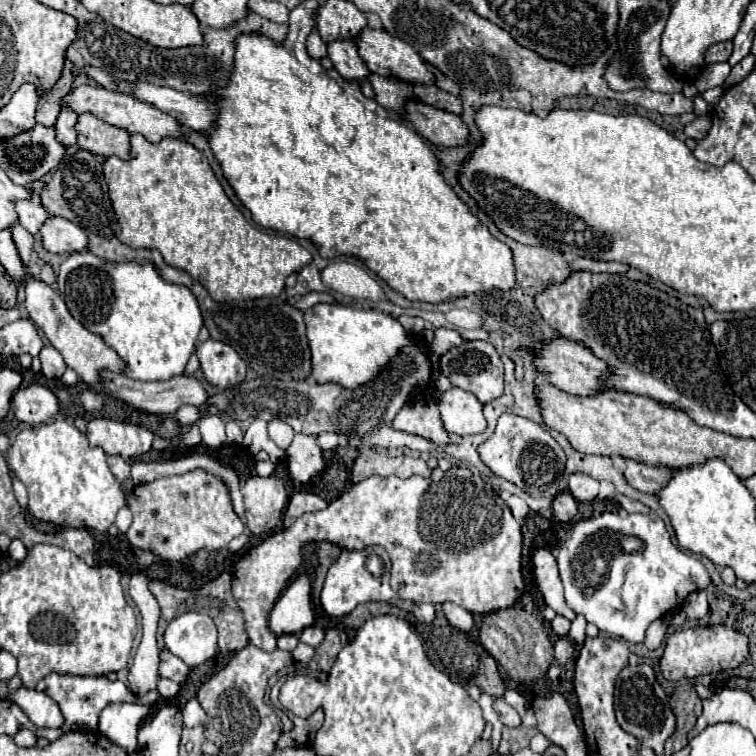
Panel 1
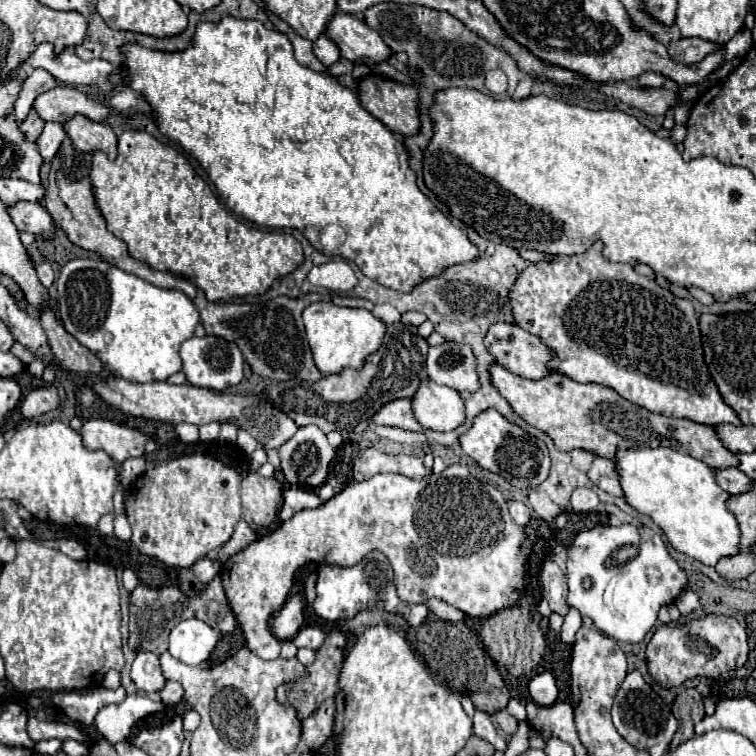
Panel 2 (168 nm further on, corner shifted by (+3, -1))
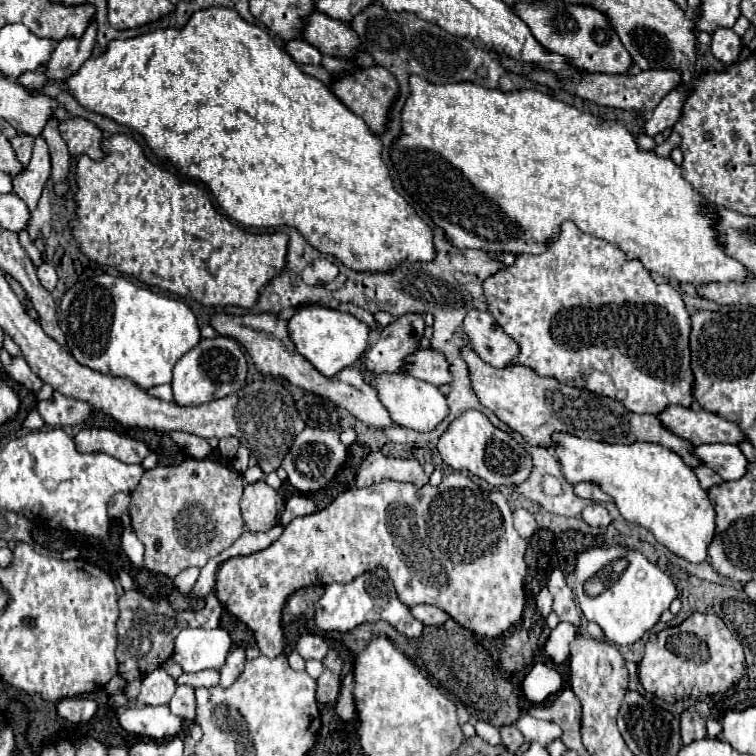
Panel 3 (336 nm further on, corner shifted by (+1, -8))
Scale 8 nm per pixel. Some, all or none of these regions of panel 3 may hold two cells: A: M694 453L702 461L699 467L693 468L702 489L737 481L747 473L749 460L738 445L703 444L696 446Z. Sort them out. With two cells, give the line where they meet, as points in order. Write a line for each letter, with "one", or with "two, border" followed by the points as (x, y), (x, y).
A: two, border (702, 464), (708, 466), (725, 481)

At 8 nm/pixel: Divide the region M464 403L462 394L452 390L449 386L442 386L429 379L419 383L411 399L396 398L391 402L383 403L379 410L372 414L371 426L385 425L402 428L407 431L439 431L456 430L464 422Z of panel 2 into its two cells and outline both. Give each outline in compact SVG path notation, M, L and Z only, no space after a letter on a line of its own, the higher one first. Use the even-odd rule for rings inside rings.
M422 380L410 402L416 422L426 431L456 430L464 422L462 394L449 386Z
M396 398L391 402L383 403L379 410L372 414L371 426L385 425L402 428L407 431L424 431L425 429L416 422L412 413L410 399Z

